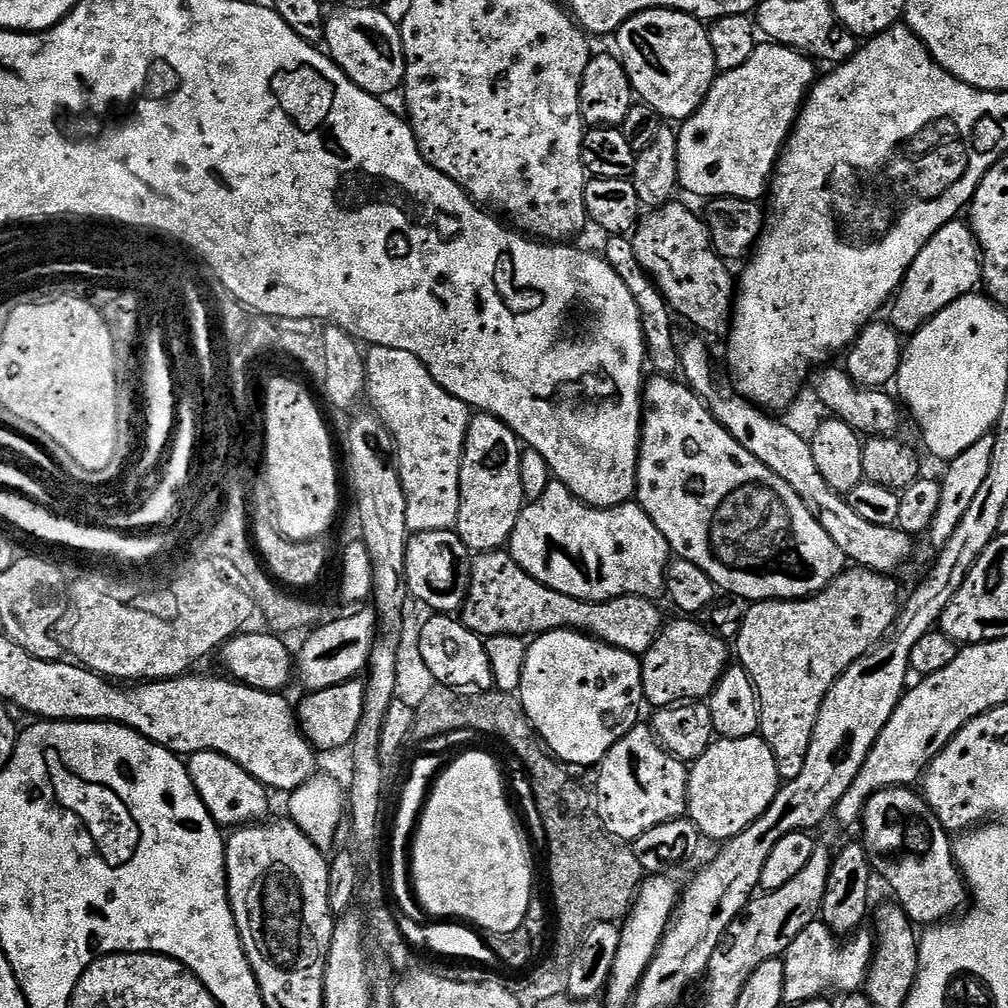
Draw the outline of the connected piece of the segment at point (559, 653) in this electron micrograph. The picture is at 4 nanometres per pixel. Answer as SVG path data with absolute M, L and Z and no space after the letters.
M572 628L542 632L528 644L518 695L537 736L557 760L568 766L593 767L599 765L616 741L641 723L640 706L645 703L641 657Z

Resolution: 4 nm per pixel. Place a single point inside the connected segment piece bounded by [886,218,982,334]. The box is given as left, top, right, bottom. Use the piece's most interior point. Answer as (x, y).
(950, 265)

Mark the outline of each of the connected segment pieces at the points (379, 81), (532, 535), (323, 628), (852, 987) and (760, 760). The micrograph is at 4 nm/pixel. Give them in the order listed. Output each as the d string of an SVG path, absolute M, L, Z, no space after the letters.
M344 8L341 12L336 12L327 17L324 26L323 43L326 47L327 55L332 61L342 69L362 90L366 90L372 96L381 98L387 97L387 92L392 92L401 87L404 82L404 71L406 62L404 61L404 47L400 37L400 25L394 19L391 20L384 12L379 12L376 8Z
M552 482L537 500L525 503L512 531L510 551L518 566L522 566L522 570L529 572L535 580L550 586L550 590L558 590L558 594L570 594L570 598L579 600L659 597L659 592L661 595L665 591L664 578L668 575L670 563L666 538L639 504L629 502L613 508L591 508L559 482Z
M357 607L345 614L341 620L313 627L307 636L308 641L300 648L300 656L298 652L295 657L294 672L298 680L300 676L308 692L326 690L335 684L357 679L367 669L372 648L378 639L378 617L375 607Z
M813 922L790 942L790 946L783 954L784 969L786 970L786 986L784 987L784 1004L798 1006L807 1000L819 1000L843 978L848 983L847 991L859 993L864 987L868 974L868 965L872 963L874 951L874 936L871 931L860 930L855 933L856 945L852 948L852 956L856 965L844 961L844 952L840 949L841 941L836 933L824 925L823 922Z
M757 734L746 738L725 740L716 738L704 754L694 760L688 770L688 810L687 819L693 820L701 837L719 842L732 840L742 830L746 830L774 802L779 794L782 781L778 774L778 766L770 746L764 737Z

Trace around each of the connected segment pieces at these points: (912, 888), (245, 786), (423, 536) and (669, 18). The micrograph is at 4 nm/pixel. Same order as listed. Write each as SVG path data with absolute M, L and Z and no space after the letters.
M905 786L884 788L881 792L874 794L864 803L862 832L863 828L862 843L871 857L873 873L879 879L881 876L892 887L892 892L896 895L893 896L895 903L904 909L904 913L913 925L939 924L955 917L965 907L966 885L960 875L960 869L956 866L953 841L950 839L950 834L938 822L936 815L930 811L919 791Z
M194 752L187 757L186 763L190 778L206 810L210 810L217 824L225 829L235 830L263 821L269 815L267 814L269 789L258 783L250 774L246 774L246 770L242 770L242 766L238 766L230 758L217 752Z
M453 529L426 530L409 535L404 571L408 594L425 601L436 614L456 614L463 609L471 573L469 550Z
M651 8L631 16L619 32L615 33L615 40L615 51L630 78L633 93L643 103L650 105L660 117L668 122L683 122L700 109L718 75L714 62L714 46L710 46L708 28L701 21L687 16L685 12L675 12L672 8Z

